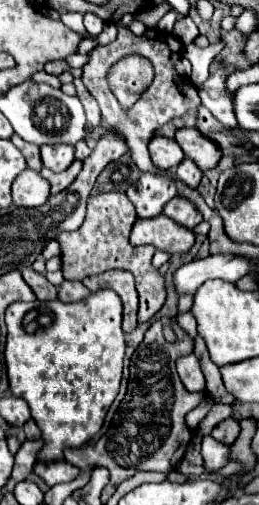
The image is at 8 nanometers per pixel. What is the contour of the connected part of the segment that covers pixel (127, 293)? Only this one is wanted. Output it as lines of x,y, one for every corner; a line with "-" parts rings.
112,270
112,272
102,272
98,276
88,276
82,280
84,286
90,292
102,290
102,288
110,288
114,292
120,294
122,302
124,302
124,320
122,320
122,328
124,332
132,332
136,328
136,312
138,312
138,294
134,288
134,278
130,272
124,270

